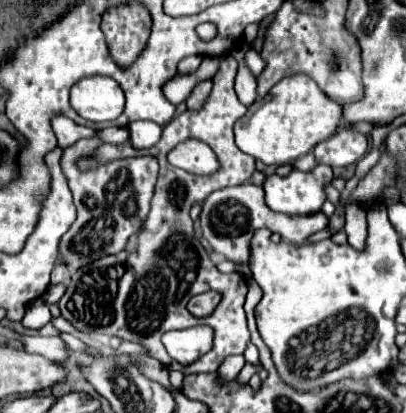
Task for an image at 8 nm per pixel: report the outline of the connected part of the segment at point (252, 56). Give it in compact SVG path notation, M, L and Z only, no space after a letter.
M249 51L245 59L247 59L247 65L249 65L249 69L253 71L255 77L265 69L265 61L263 61L263 57L257 51Z

